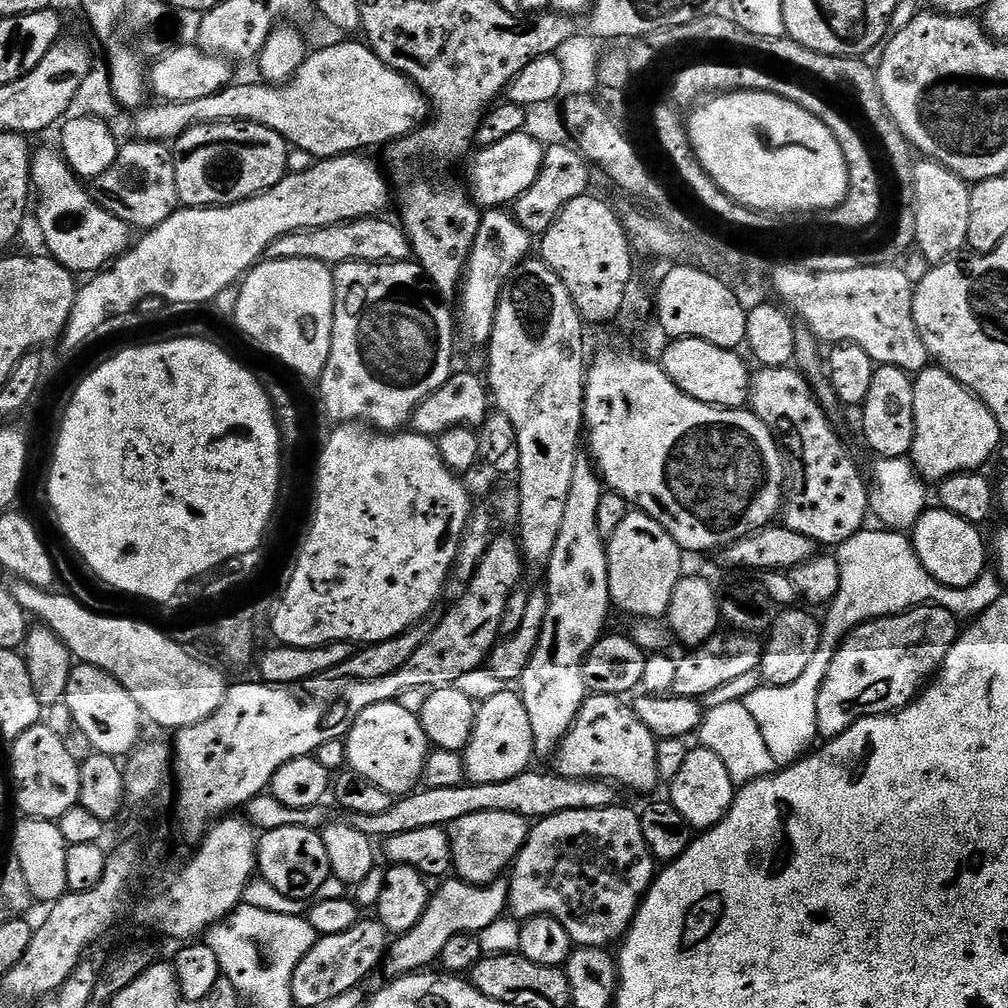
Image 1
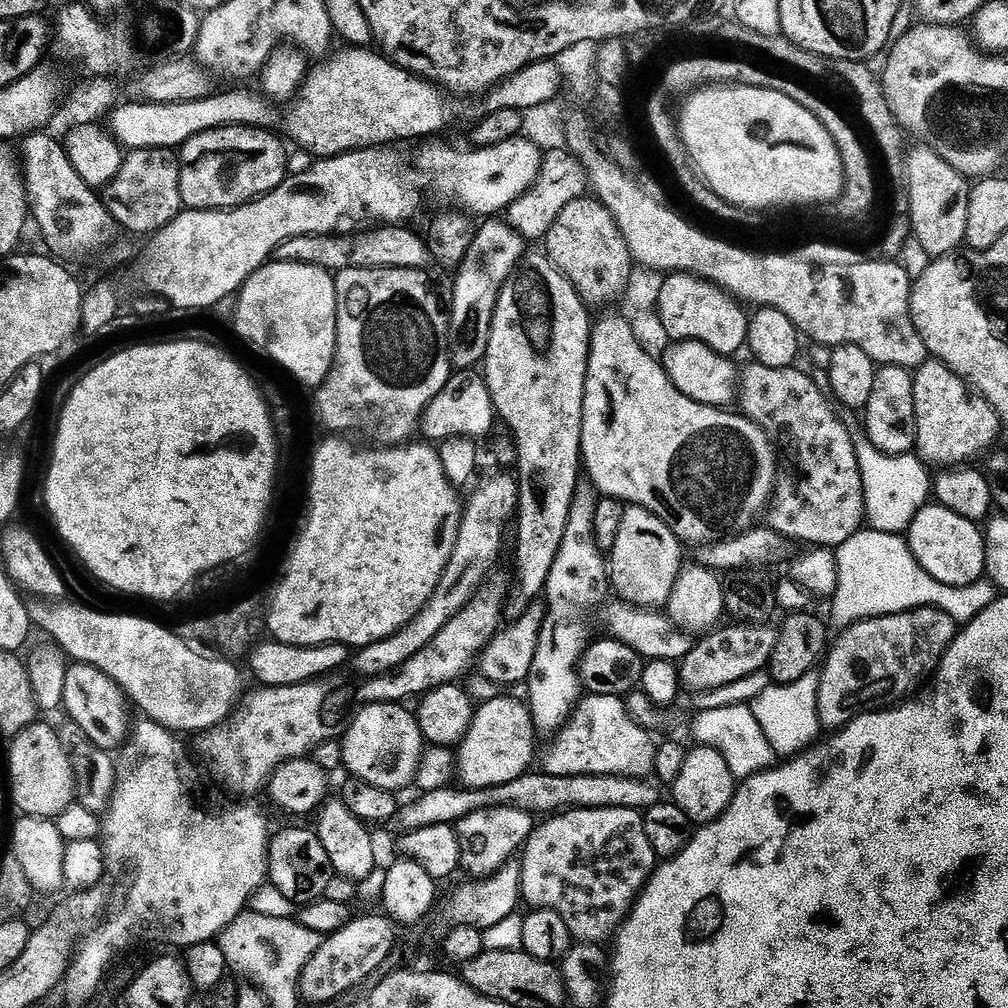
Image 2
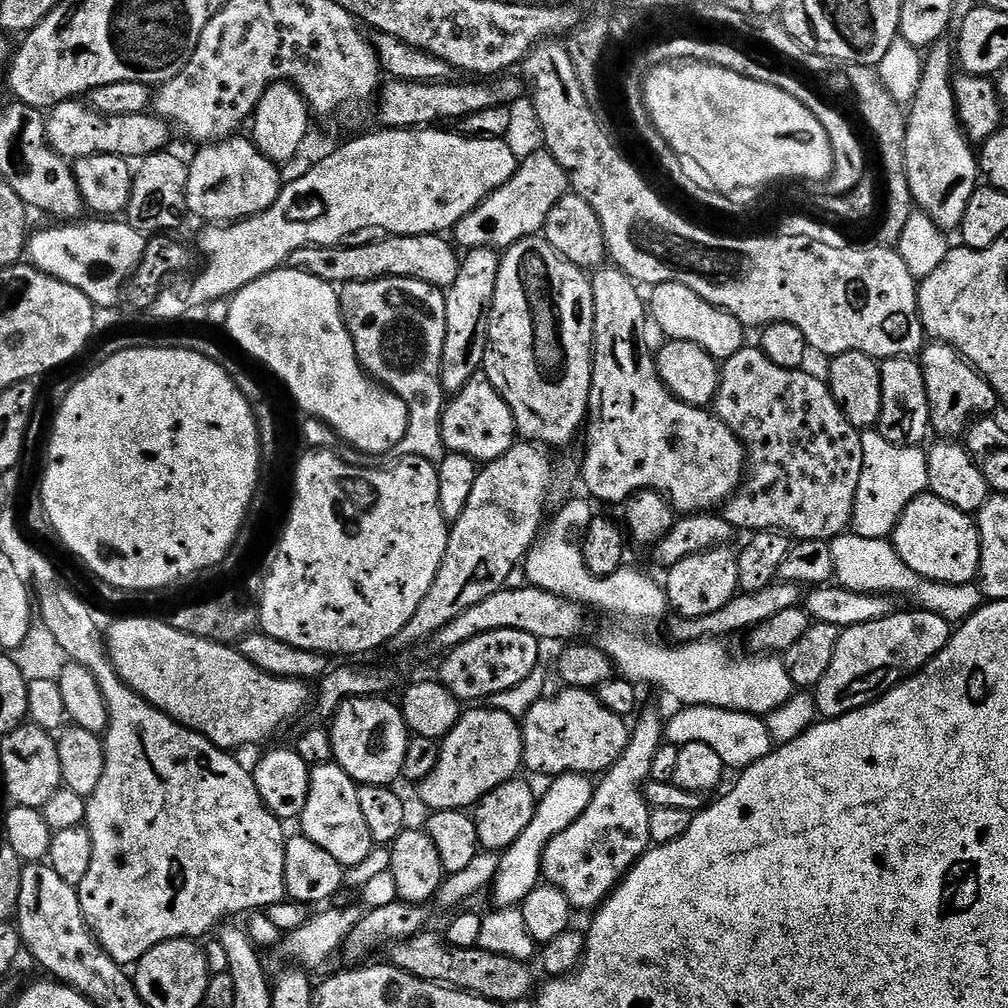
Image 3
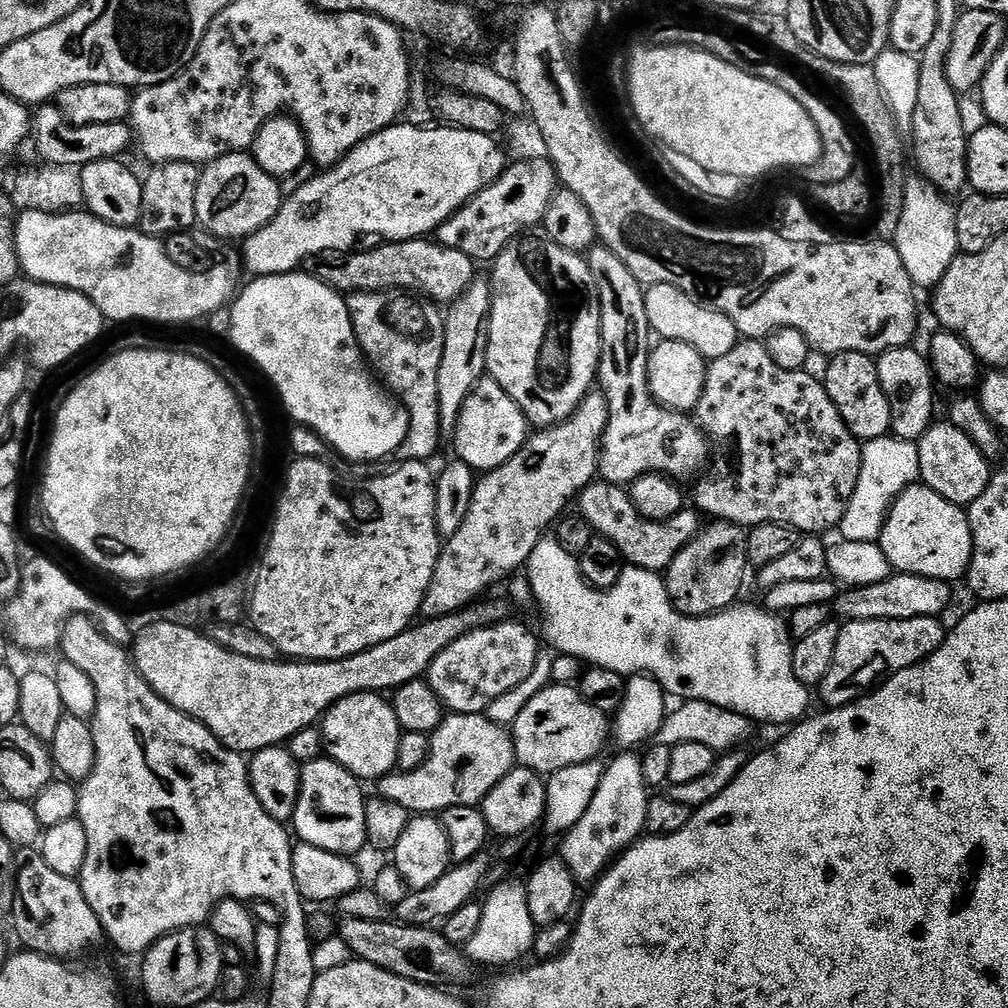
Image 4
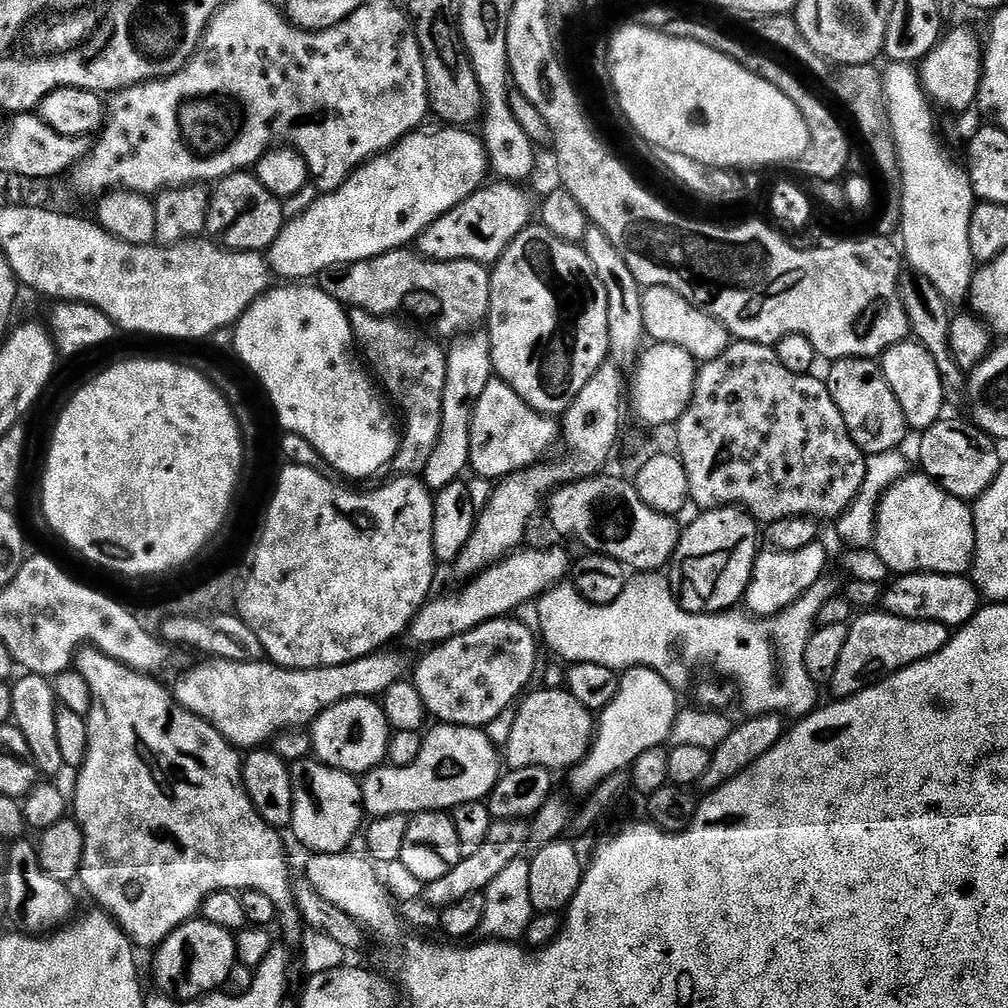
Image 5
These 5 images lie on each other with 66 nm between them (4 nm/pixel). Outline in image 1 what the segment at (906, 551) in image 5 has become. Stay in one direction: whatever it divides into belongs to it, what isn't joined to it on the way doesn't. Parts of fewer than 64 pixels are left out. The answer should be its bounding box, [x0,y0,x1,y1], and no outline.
[910,506,984,587]

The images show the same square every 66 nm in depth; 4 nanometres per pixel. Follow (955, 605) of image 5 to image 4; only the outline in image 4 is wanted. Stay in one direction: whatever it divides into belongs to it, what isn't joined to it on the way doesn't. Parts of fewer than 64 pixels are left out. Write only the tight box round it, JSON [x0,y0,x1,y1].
[831,572,953,622]

